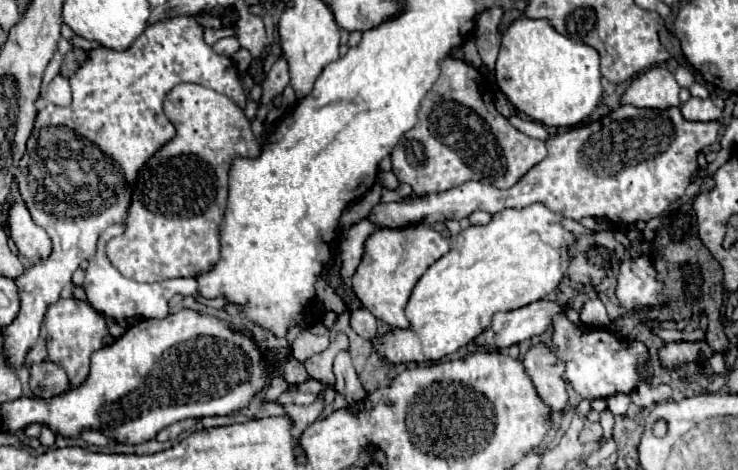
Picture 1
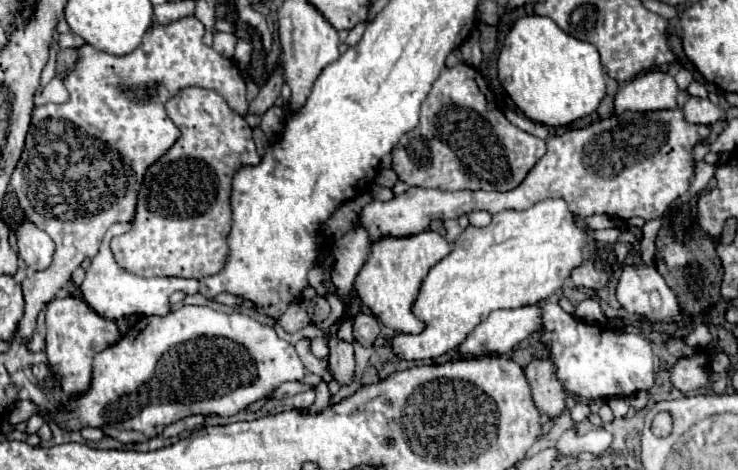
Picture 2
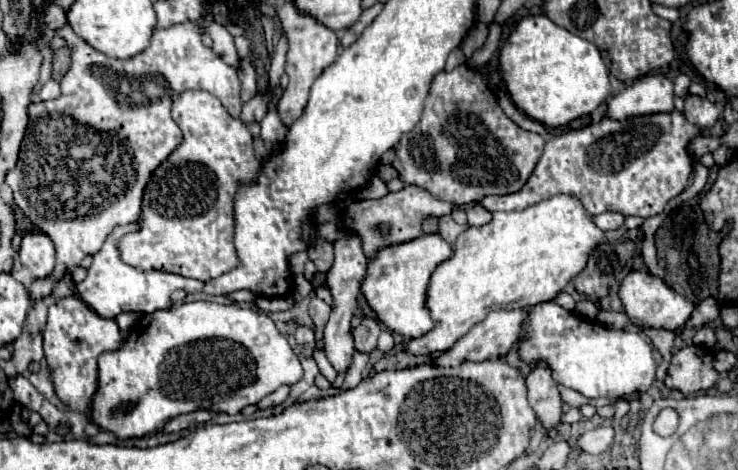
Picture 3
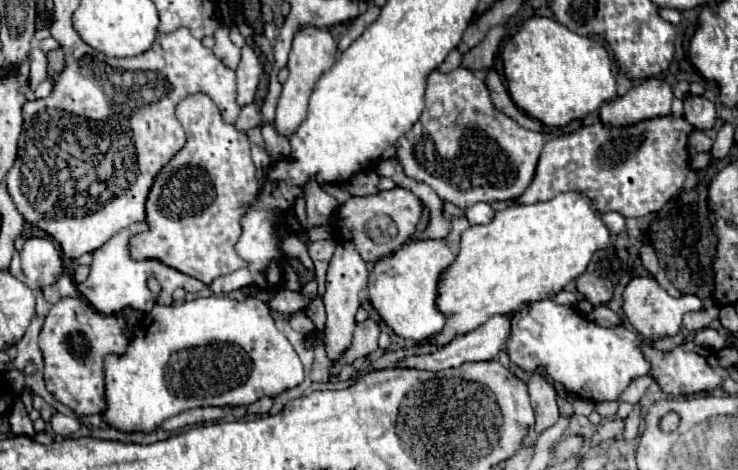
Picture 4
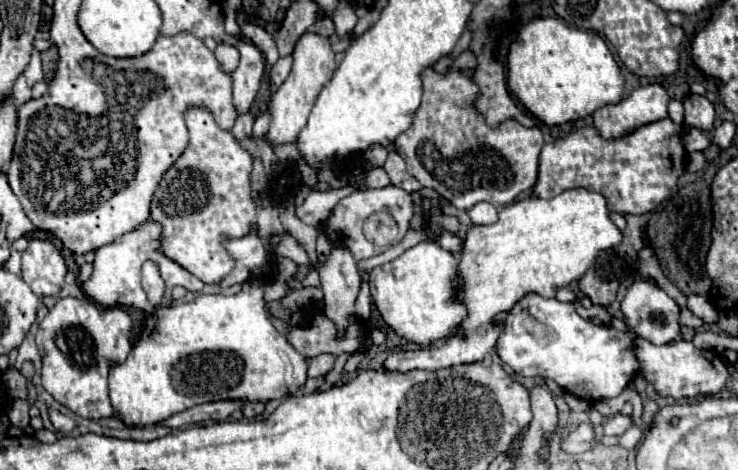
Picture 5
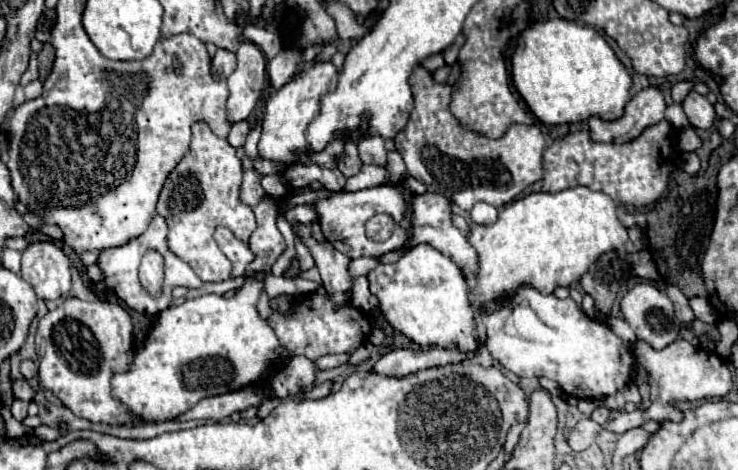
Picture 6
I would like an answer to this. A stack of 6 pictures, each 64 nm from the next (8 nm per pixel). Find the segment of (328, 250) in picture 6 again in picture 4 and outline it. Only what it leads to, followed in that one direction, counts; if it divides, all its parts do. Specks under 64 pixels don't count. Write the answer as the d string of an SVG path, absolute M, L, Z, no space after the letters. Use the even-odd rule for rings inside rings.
M352 242L338 244L336 252L330 260L328 272L326 272L326 292L322 296L324 308L326 308L326 352L332 360L336 360L350 344L352 344L352 332L356 326L356 310L360 306L360 296L364 288L368 286L368 268L366 262L360 258L360 254L354 250Z

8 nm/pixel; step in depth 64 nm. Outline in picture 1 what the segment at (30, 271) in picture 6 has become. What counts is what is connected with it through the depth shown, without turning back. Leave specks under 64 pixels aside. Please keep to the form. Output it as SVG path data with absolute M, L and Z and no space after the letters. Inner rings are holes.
M18 200L10 208L10 236L18 246L18 252L30 260L30 264L40 262L42 258L50 256L52 242L48 234L34 224L28 208L22 200Z

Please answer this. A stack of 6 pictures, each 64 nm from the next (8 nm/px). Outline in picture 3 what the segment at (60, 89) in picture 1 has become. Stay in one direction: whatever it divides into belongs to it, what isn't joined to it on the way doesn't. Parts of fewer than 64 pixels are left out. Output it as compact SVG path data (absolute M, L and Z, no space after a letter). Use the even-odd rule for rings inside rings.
M48 80L40 90L38 90L40 100L52 100L60 96L60 84L56 80Z

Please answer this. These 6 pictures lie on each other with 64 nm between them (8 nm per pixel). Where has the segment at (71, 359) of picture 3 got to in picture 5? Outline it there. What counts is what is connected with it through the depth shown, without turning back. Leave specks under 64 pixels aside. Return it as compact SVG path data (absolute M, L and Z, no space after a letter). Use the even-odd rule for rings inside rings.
M62 298L40 322L36 344L42 356L42 386L76 416L88 420L116 416L108 398L108 372L130 354L132 320L120 306L100 306L90 300Z

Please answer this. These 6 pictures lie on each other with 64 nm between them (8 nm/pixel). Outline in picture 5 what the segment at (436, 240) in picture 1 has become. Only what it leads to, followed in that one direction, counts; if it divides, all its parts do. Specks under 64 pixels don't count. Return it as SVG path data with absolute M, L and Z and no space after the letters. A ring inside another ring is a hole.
M432 240L418 242L396 260L374 268L368 274L368 284L384 322L398 336L420 346L454 336L468 314L464 302L458 300L458 260Z

